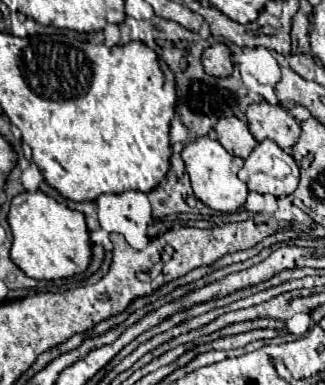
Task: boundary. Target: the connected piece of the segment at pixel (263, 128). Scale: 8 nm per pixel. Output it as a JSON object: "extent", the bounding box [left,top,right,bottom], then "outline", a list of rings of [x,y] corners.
{"extent":[247,101,301,151],"outline":[[[267,101],[249,105],[247,125],[257,141],[273,139],[285,151],[289,151],[301,135],[301,125],[281,105]]]}

